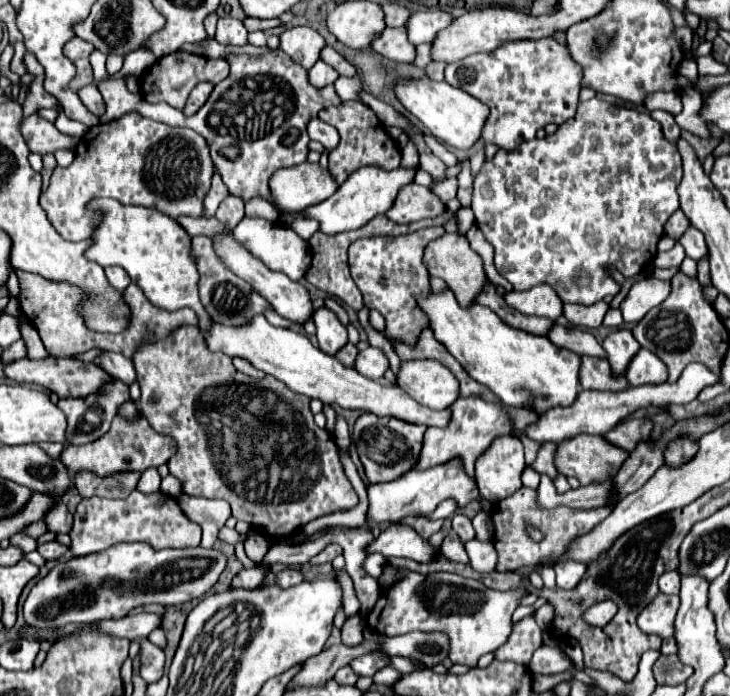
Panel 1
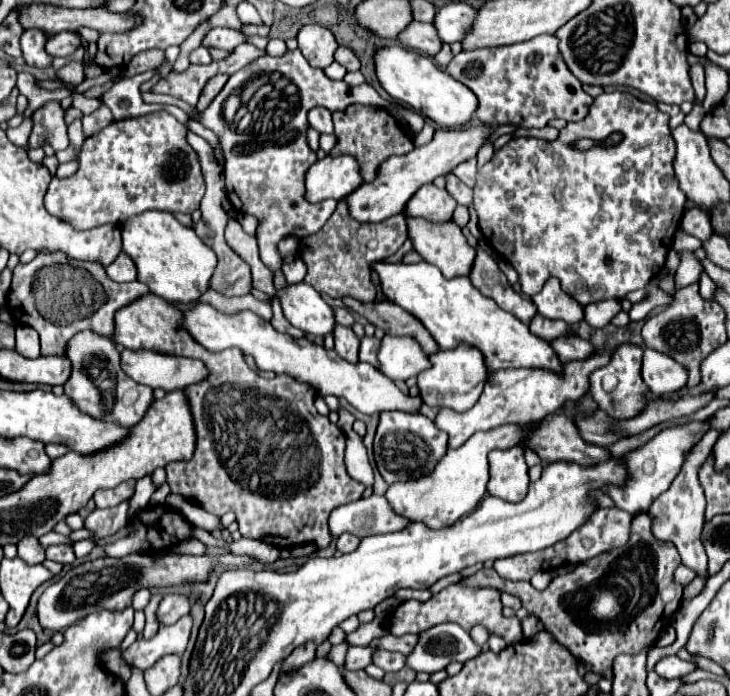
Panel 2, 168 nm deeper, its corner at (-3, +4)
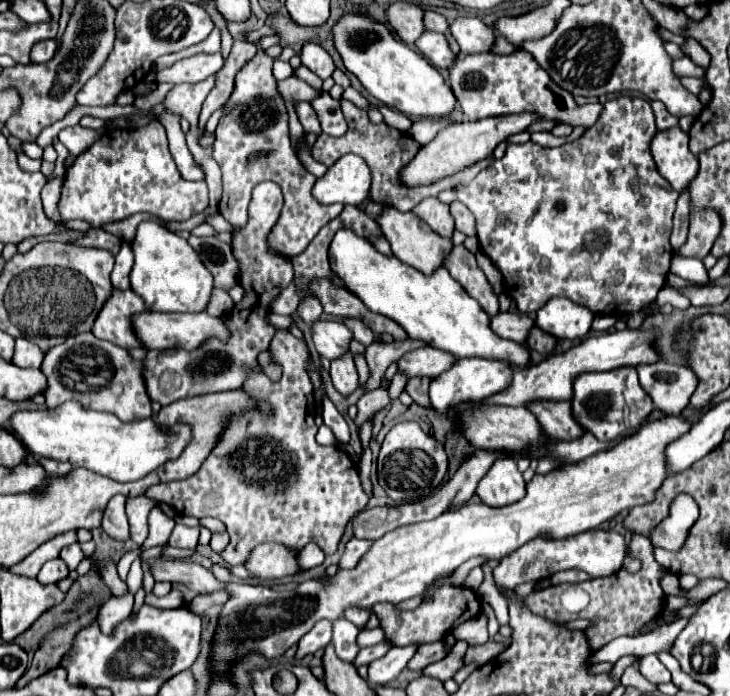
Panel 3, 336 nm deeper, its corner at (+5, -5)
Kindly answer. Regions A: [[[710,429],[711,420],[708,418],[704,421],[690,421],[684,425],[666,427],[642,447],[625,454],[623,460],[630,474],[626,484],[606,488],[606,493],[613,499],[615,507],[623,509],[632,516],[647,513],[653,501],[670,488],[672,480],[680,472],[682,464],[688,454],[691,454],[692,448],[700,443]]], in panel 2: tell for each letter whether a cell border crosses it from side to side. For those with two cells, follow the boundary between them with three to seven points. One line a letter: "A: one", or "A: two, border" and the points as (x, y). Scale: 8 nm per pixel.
A: one

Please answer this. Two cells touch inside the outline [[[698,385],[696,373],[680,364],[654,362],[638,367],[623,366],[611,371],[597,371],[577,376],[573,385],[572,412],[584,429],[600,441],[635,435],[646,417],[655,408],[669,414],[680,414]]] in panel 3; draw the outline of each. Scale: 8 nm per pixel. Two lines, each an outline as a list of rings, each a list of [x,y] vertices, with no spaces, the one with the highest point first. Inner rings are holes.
[[[654,362],[636,367],[639,383],[655,408],[669,414],[680,414],[698,385],[696,373],[680,364]]]
[[[636,367],[584,373],[576,377],[573,389],[571,404],[576,421],[600,441],[635,435],[646,417],[655,410],[654,403],[640,386]]]

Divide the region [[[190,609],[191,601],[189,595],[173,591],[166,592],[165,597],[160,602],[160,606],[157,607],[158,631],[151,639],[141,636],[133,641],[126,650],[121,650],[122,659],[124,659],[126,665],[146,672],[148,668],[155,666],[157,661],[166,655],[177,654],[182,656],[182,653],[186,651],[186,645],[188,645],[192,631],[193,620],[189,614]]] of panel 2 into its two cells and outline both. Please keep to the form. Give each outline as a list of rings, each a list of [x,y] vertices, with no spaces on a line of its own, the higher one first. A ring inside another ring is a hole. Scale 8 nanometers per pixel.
[[[168,591],[157,607],[159,624],[172,625],[190,613],[191,601],[189,595]]]
[[[188,614],[180,617],[172,625],[159,624],[158,631],[151,639],[141,636],[133,641],[126,650],[121,650],[122,659],[128,667],[136,667],[136,669],[146,672],[166,655],[182,656],[190,639],[192,621],[191,615]]]

